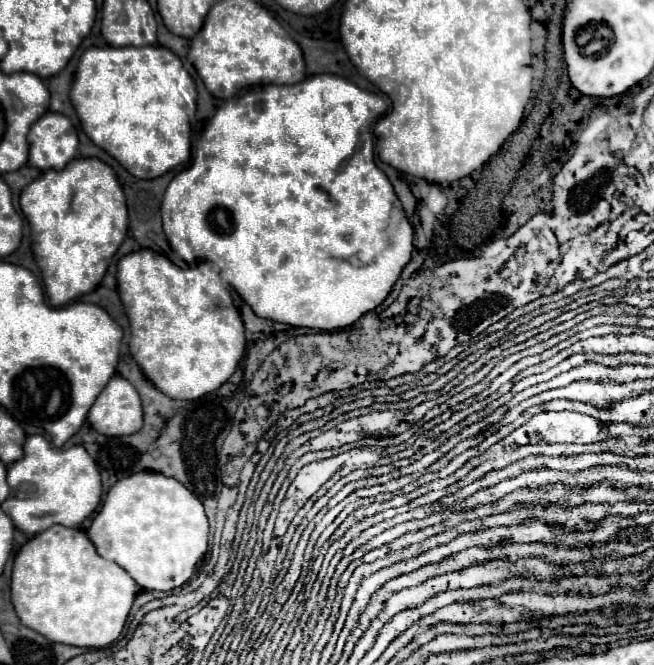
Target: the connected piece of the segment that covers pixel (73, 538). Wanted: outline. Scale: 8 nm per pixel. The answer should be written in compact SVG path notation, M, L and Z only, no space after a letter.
M51 526L33 536L15 556L11 602L19 620L51 642L103 648L119 638L131 604L139 592L135 580L115 562L97 554L79 528Z

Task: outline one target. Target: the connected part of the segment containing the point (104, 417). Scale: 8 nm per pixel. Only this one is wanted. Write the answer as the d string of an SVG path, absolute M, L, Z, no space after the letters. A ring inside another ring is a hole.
M115 374L97 396L87 416L89 424L105 436L129 436L143 426L143 408L137 390L123 376Z

